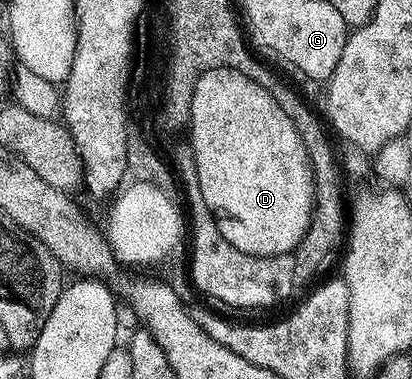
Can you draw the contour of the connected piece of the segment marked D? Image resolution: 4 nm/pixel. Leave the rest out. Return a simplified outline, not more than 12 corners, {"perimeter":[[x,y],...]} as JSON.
{"perimeter":[[240,70],[196,82],[188,143],[220,234],[293,253],[314,172]]}

